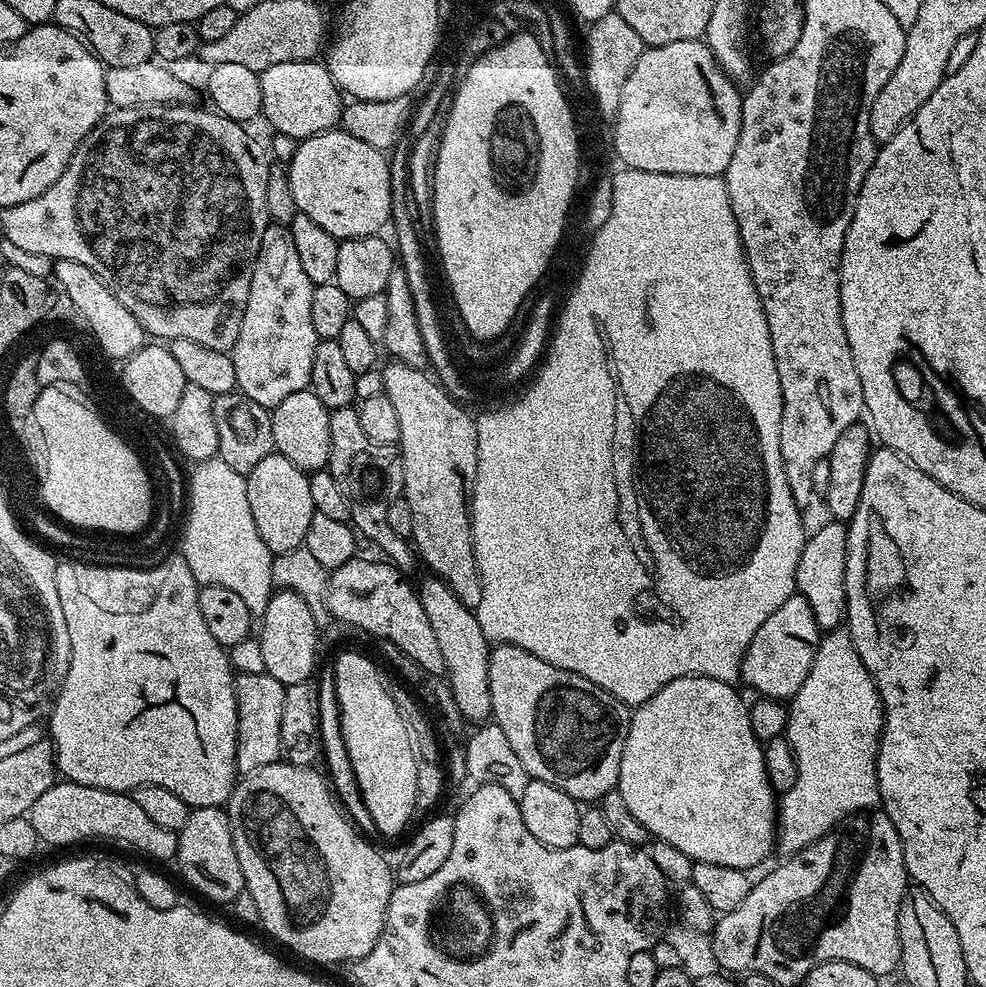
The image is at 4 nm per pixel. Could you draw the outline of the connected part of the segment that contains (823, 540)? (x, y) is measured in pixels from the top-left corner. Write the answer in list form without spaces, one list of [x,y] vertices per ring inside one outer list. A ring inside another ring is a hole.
[[[831,518],[825,519],[821,528],[807,533],[802,546],[802,558],[798,558],[796,571],[796,592],[814,610],[814,622],[822,630],[836,630],[846,620],[846,542],[848,541],[847,523]]]

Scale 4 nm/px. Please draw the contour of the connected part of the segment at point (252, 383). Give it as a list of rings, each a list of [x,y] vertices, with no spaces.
[[[269,223],[250,278],[250,294],[242,326],[230,353],[236,388],[246,398],[269,410],[282,398],[305,391],[312,383],[314,350],[318,343],[310,323],[310,298],[314,285],[302,270],[291,227]]]

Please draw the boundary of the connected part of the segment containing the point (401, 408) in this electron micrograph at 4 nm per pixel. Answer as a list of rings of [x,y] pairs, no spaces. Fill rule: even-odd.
[[[400,360],[383,365],[384,391],[394,402],[400,431],[400,457],[404,463],[404,490],[402,499],[410,506],[410,518],[414,518],[414,530],[410,540],[419,563],[428,567],[431,575],[437,576],[459,598],[464,606],[476,609],[482,598],[480,571],[472,545],[472,487],[476,484],[478,470],[478,438],[476,420],[463,412],[461,405],[449,396],[423,367],[414,368]]]

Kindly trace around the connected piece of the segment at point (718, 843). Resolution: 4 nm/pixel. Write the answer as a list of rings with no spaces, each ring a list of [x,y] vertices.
[[[683,676],[658,690],[654,698],[639,705],[632,712],[632,721],[626,734],[626,746],[622,750],[622,762],[620,763],[620,782],[618,791],[626,802],[626,807],[642,826],[646,826],[649,837],[666,842],[670,846],[678,846],[682,854],[686,854],[693,862],[714,862],[714,866],[730,866],[753,870],[768,855],[778,840],[778,796],[770,786],[770,778],[766,774],[766,762],[764,761],[764,745],[751,729],[749,705],[736,693],[737,689],[726,682],[718,682],[714,678],[705,676]]]

